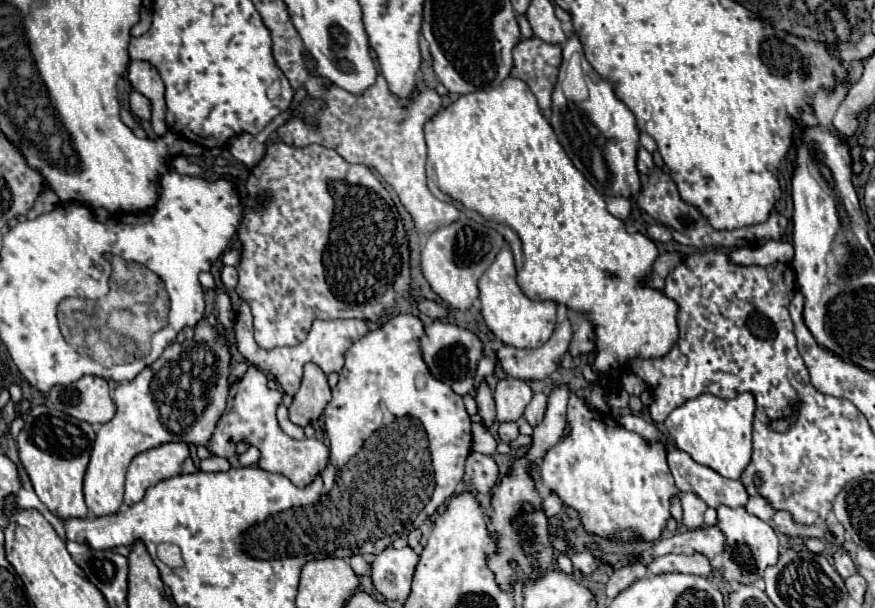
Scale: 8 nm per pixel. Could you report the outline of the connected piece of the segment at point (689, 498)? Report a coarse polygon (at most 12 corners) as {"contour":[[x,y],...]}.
{"contour":[[683,493],[683,525],[703,525],[707,505],[699,495]]}

